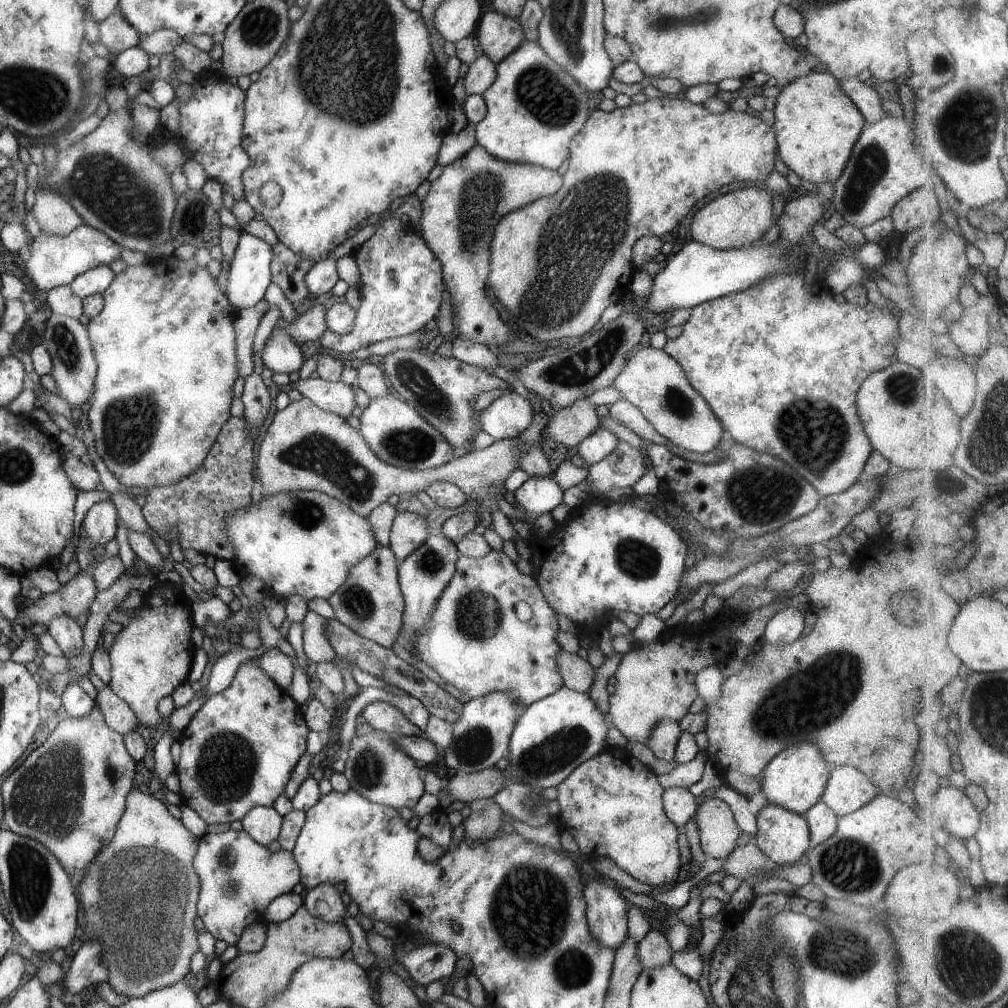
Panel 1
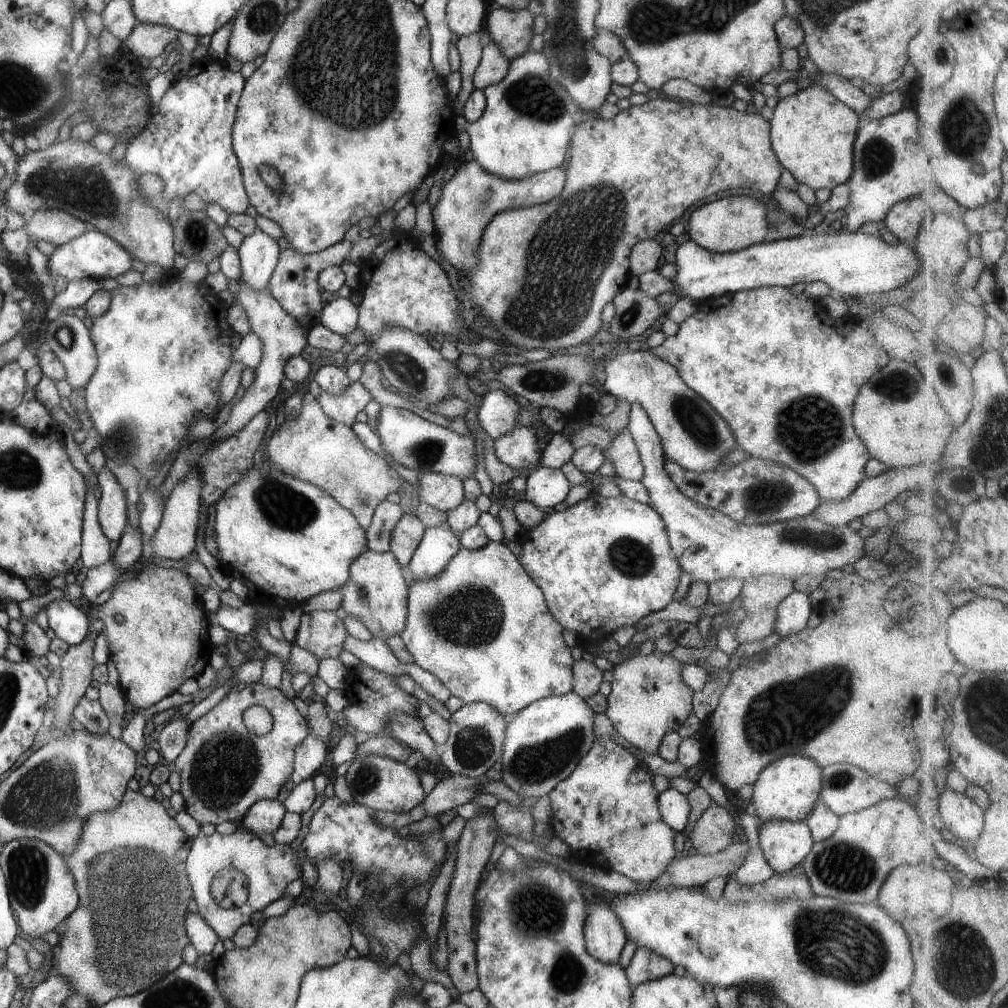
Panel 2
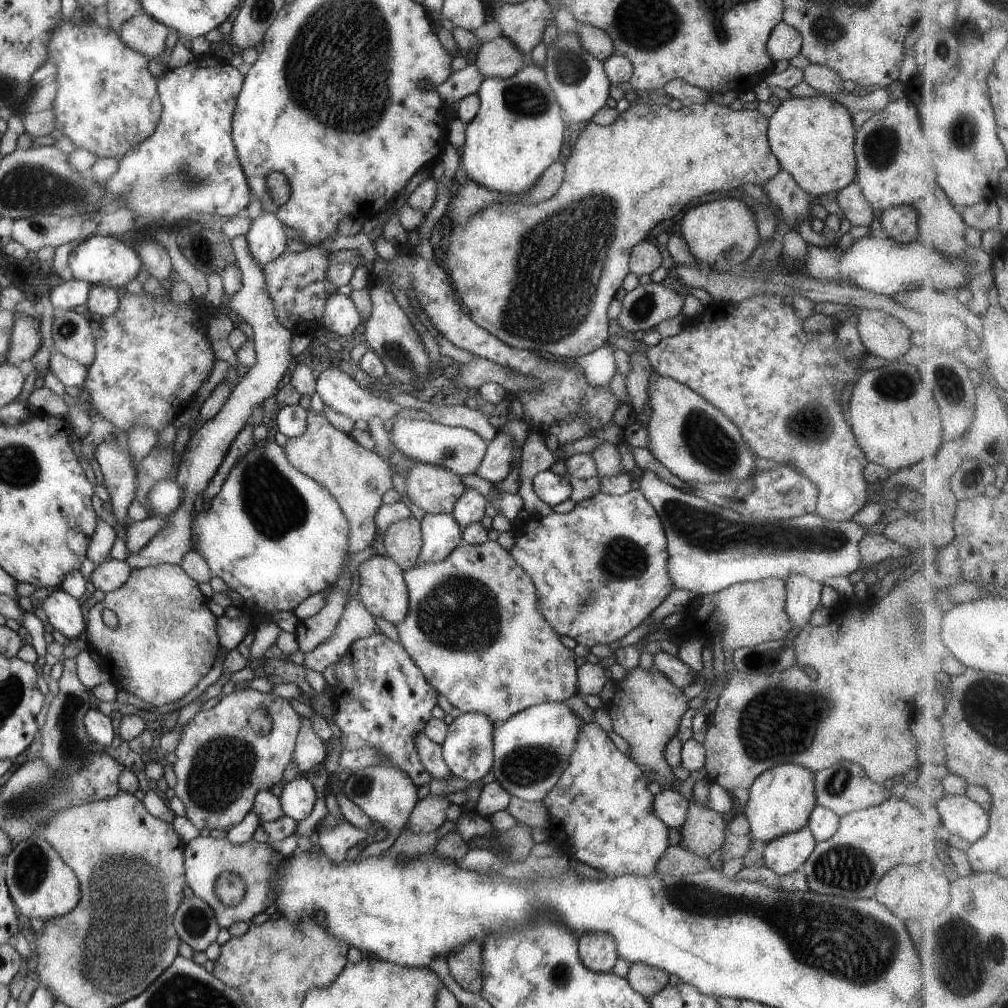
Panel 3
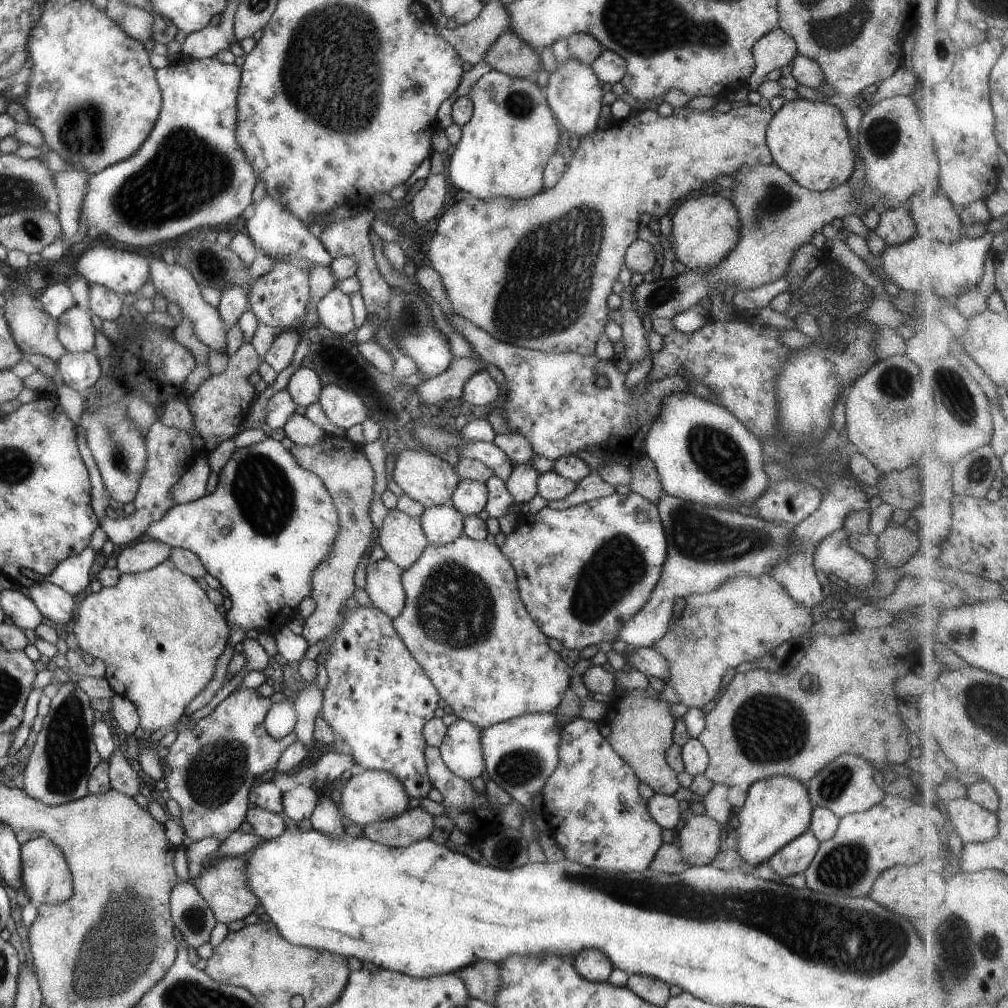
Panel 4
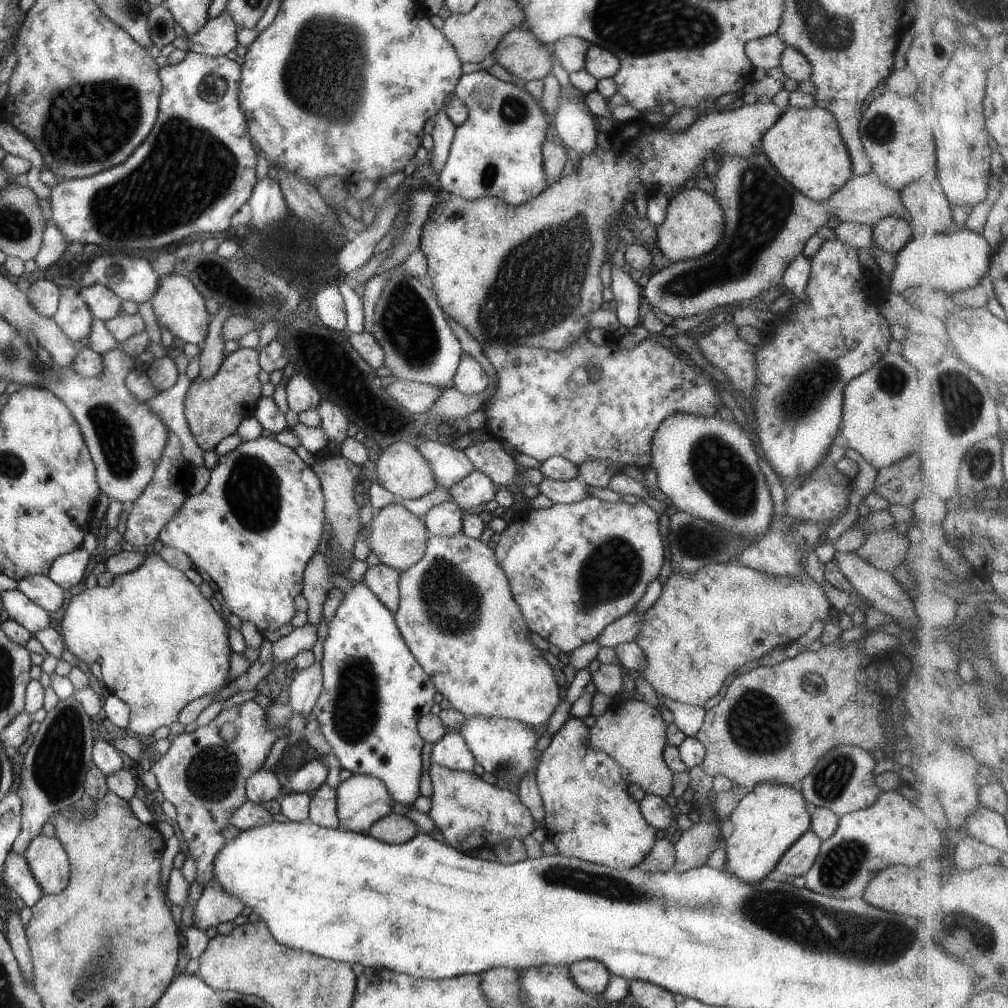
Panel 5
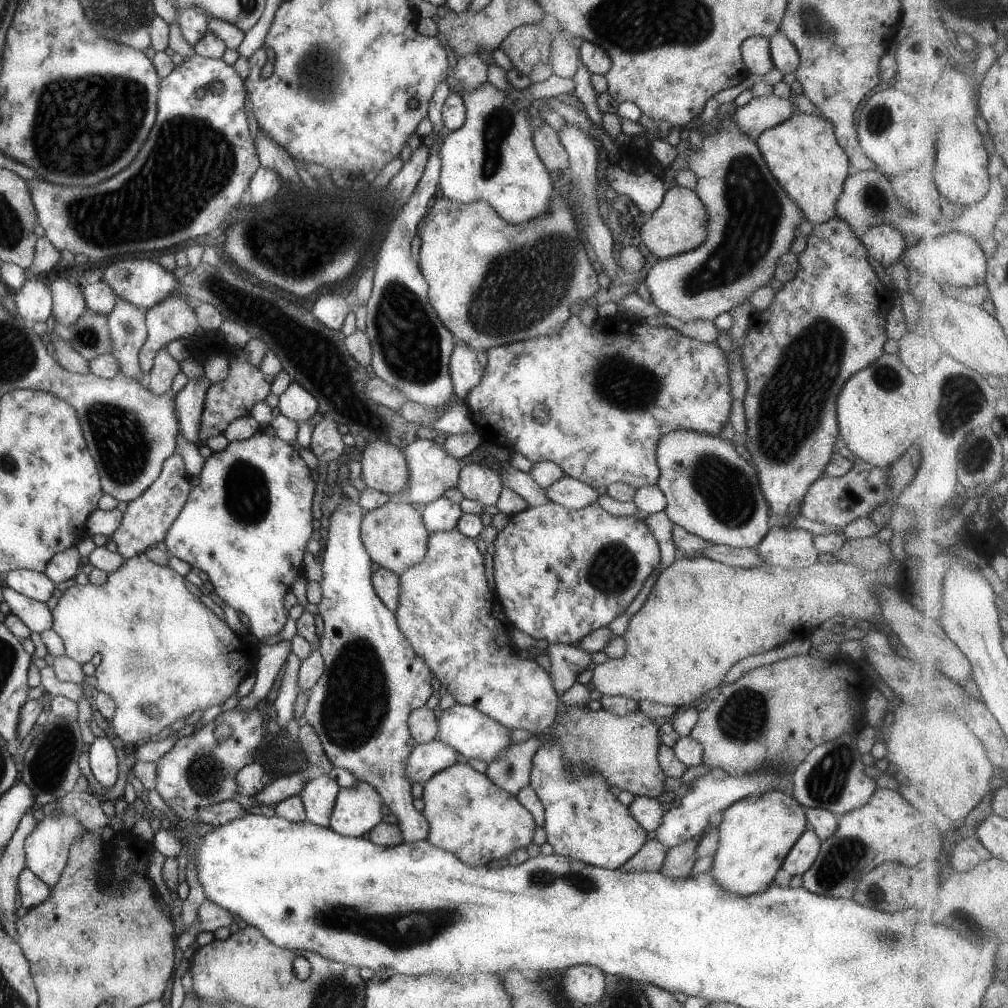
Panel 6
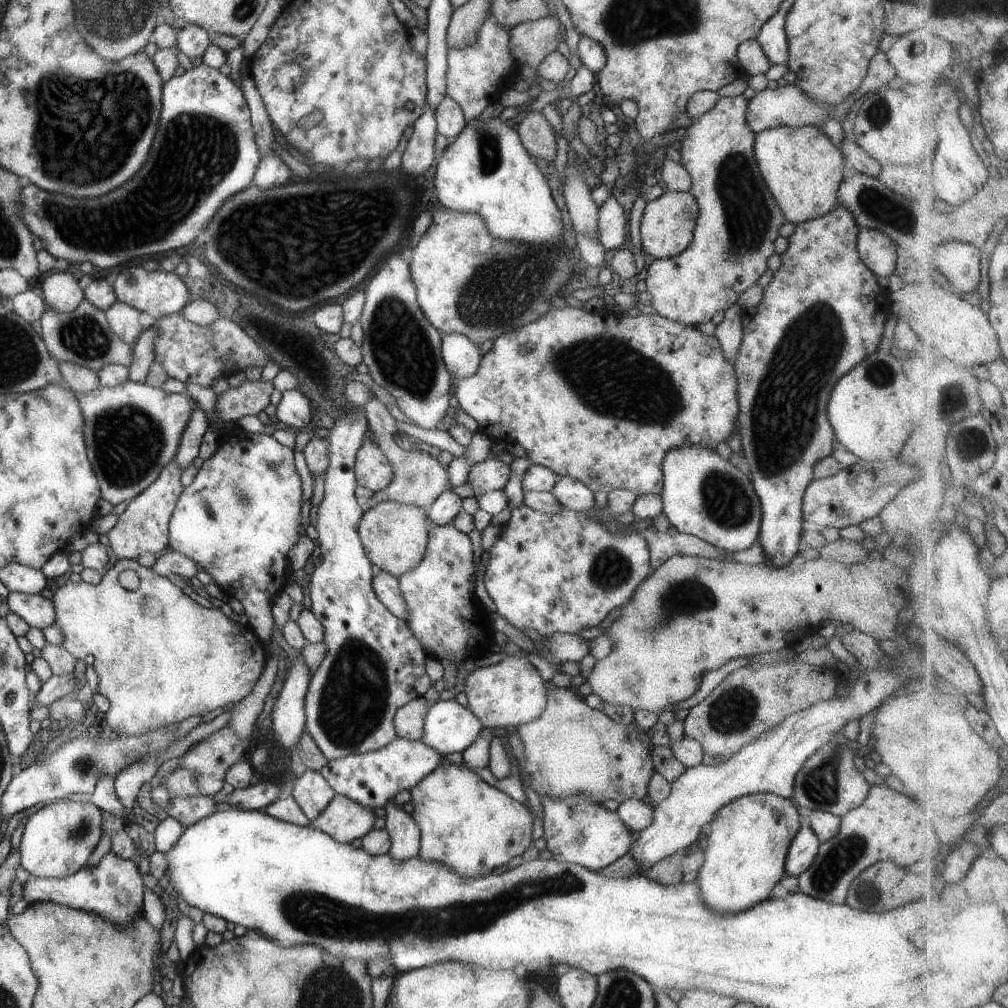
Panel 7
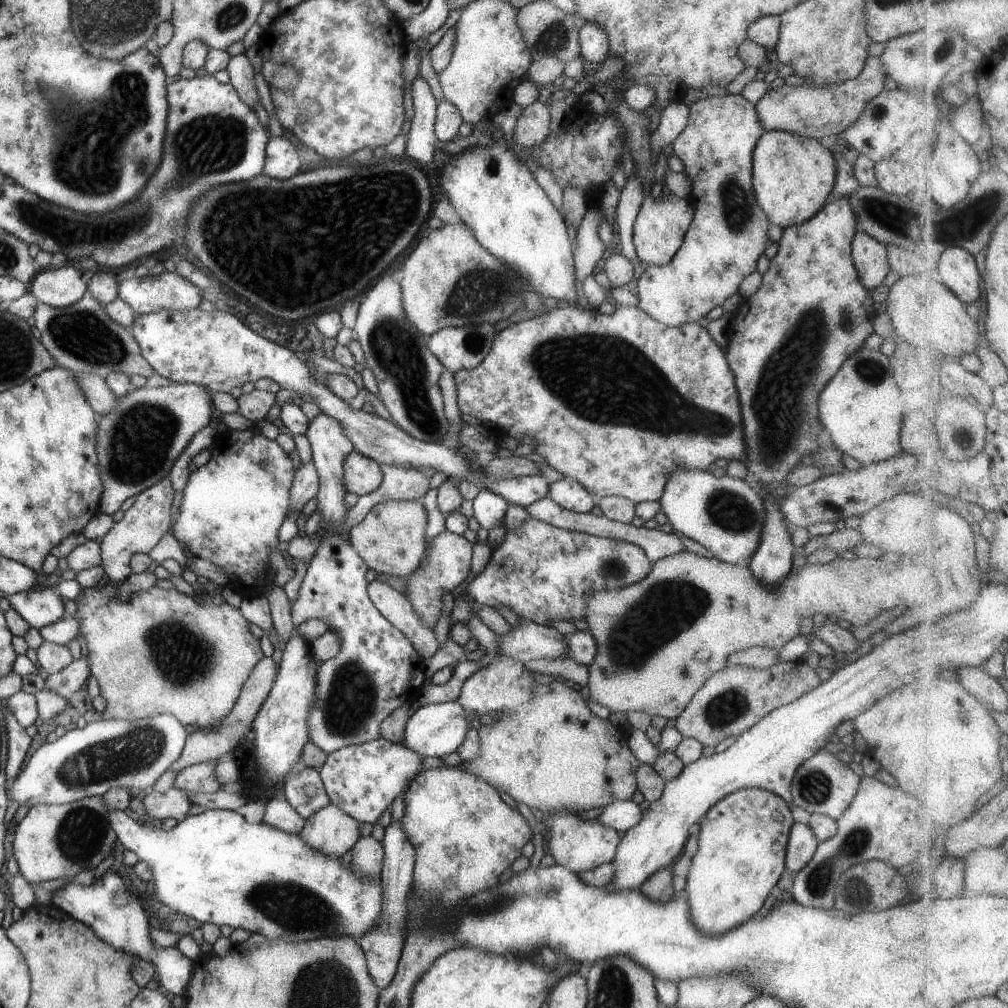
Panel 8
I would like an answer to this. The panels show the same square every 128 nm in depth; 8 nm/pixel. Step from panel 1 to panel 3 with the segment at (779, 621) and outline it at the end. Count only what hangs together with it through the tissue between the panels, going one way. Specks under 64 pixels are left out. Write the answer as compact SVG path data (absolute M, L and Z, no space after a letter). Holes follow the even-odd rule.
M796 573L787 576L783 582L786 591L785 613L792 627L803 627L810 620L815 607L820 604L823 586Z

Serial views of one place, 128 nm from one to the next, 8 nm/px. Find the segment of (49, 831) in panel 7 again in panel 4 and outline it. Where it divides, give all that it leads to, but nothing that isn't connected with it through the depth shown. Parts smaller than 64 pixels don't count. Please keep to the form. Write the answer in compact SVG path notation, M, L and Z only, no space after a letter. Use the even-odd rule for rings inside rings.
M33 836L21 844L19 856L21 856L21 880L24 886L23 892L20 893L21 904L25 902L30 902L34 906L59 904L71 898L72 874L69 872L63 853L52 840L43 836Z

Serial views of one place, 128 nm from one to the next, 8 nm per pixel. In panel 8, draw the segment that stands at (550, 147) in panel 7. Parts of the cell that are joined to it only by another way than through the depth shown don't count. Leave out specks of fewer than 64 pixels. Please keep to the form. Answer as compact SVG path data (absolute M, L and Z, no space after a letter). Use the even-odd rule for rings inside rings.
M535 101L521 109L517 118L512 138L517 144L531 148L541 144L551 130L548 108L541 102Z

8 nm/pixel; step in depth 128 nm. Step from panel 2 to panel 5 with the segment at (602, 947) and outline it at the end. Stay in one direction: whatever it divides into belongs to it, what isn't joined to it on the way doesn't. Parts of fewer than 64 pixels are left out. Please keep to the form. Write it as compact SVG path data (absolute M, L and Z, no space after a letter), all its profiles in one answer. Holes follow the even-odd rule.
M577 960L568 965L568 970L573 984L591 996L601 994L610 980L609 972L597 960Z

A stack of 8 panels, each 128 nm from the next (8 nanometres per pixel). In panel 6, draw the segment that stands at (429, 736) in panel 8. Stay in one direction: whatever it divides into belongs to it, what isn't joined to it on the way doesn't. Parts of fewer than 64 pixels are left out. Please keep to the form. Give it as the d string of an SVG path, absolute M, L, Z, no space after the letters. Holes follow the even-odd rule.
M457 703L445 708L437 716L437 738L441 742L445 742L447 746L451 746L461 756L481 760L487 766L493 762L493 758L499 752L503 752L505 748L509 748L514 743L505 726L501 726L495 720L491 720L489 716L481 714L476 708Z

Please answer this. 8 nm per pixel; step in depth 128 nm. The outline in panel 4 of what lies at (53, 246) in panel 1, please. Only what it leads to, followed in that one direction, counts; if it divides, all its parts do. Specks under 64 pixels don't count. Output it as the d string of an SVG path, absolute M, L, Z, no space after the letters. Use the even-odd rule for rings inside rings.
M98 244L85 250L77 260L75 268L77 274L83 276L89 286L92 284L103 286L120 296L139 293L141 286L150 279L148 262L143 256L125 250L107 247L104 244Z

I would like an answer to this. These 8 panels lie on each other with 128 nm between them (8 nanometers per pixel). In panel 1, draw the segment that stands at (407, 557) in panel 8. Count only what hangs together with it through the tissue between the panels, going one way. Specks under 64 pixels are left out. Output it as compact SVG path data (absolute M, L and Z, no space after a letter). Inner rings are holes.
M399 512L390 527L388 548L403 561L431 535L425 518L409 512Z

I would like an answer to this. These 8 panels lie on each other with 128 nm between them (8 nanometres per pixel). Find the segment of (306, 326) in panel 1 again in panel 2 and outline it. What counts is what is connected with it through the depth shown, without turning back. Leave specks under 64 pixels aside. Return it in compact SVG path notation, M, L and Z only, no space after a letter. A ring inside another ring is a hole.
M242 281L237 283L239 284L239 290L233 296L232 304L236 305L246 315L250 332L257 336L257 339L261 342L261 357L259 364L253 369L250 387L247 387L241 398L231 406L227 420L221 426L217 426L217 430L209 436L208 442L211 445L233 437L249 423L249 420L255 417L255 414L263 411L270 404L270 401L279 392L279 387L283 382L282 379L285 378L285 362L289 358L300 354L306 344L306 334L309 332L300 328L299 324L283 311L277 300L274 300L266 289L253 289Z

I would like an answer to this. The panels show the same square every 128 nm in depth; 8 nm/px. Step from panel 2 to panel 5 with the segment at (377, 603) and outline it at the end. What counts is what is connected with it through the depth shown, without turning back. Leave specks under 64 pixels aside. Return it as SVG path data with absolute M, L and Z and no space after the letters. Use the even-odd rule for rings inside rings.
M379 562L368 566L364 572L361 584L369 588L369 592L391 612L395 614L399 604L398 578L400 573Z

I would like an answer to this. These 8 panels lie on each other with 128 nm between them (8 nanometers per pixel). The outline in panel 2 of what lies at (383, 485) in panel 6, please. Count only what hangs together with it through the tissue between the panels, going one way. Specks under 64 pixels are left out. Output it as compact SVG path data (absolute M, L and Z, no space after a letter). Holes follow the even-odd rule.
M418 473L417 482L419 502L435 510L447 513L464 500L462 480L454 475Z

